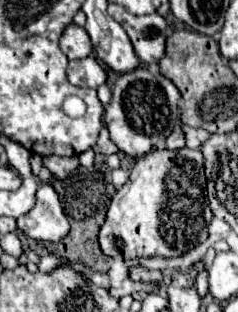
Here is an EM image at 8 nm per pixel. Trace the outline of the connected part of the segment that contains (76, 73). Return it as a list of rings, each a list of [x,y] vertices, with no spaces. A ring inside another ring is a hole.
[[[87,56],[83,60],[71,60],[69,62],[67,78],[69,78],[69,82],[73,86],[97,88],[97,86],[105,84],[107,72],[105,72],[105,68],[93,56]]]

